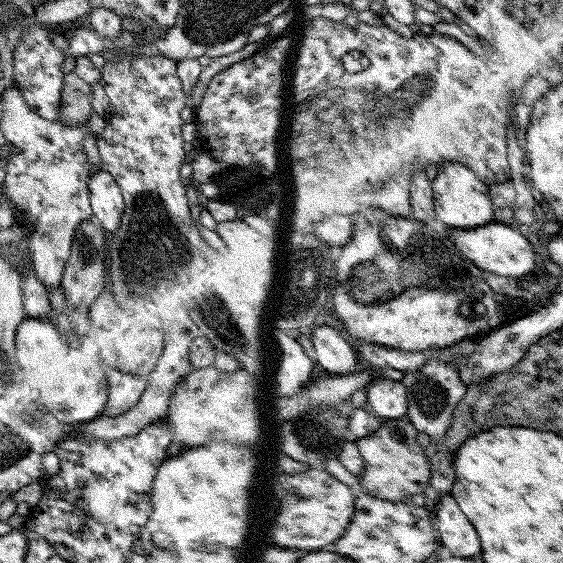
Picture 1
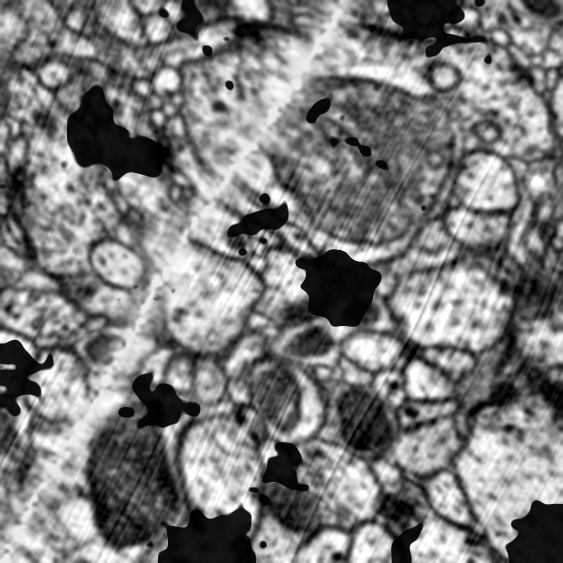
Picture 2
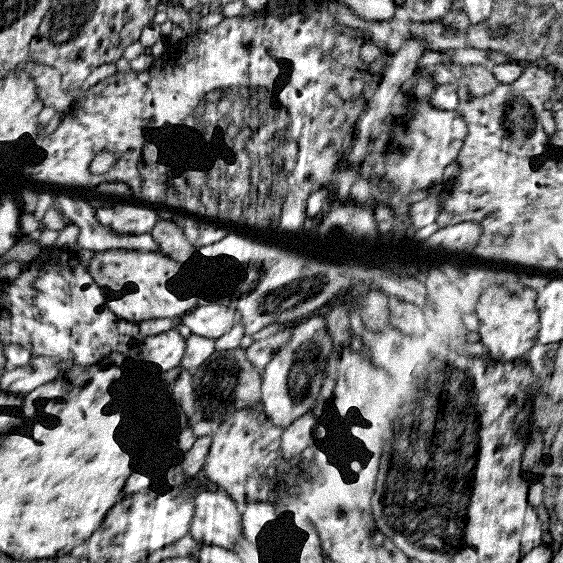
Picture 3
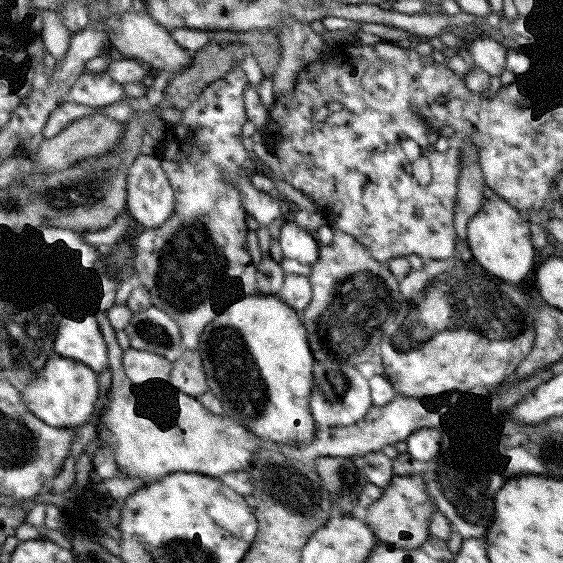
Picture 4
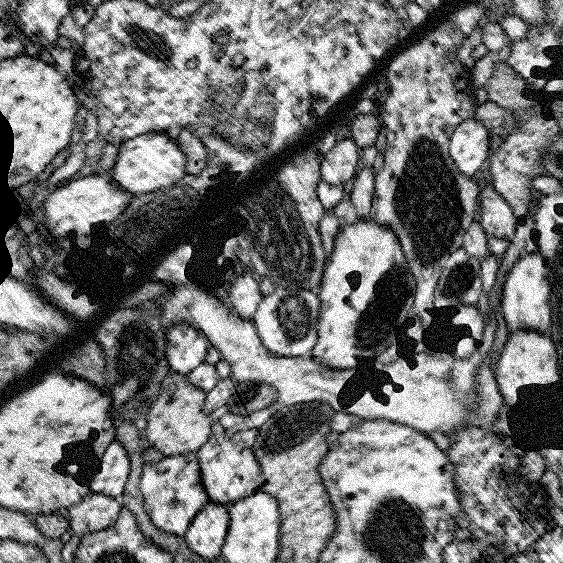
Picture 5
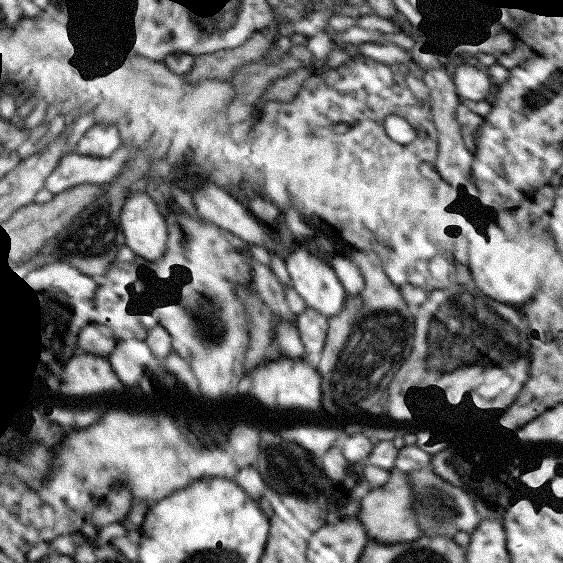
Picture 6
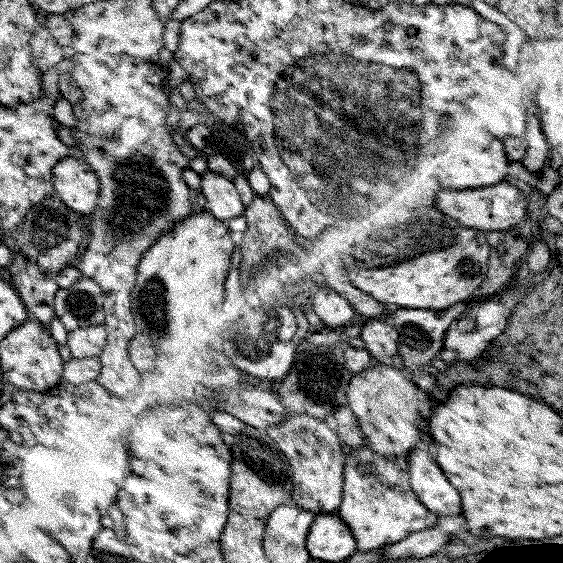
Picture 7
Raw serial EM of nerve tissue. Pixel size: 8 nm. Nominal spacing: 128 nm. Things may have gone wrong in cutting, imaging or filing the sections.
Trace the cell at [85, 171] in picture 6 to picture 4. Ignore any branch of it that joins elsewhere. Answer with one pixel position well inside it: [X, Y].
[58, 121]

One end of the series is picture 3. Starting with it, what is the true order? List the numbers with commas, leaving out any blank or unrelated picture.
3, 2, 7, 1, 5, 4, 6

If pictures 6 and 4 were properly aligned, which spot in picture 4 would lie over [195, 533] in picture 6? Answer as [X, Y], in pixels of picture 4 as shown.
[165, 524]

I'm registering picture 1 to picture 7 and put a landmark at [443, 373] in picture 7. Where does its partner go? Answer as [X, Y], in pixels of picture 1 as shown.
[458, 417]

